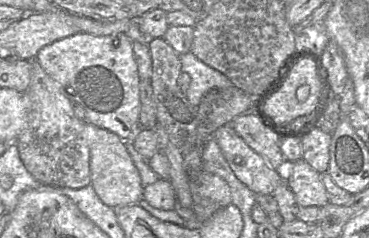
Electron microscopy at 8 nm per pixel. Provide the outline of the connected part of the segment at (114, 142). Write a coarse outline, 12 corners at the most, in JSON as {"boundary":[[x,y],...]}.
{"boundary":[[87,122],[91,186],[114,210],[143,186],[125,142]]}

